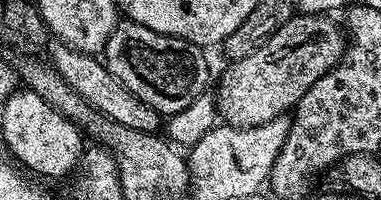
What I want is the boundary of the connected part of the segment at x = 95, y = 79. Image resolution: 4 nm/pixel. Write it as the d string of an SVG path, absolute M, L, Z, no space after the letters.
M58 40L52 43L47 50L48 56L46 55L49 64L63 77L65 84L74 88L92 108L101 111L110 122L116 122L125 128L133 128L146 134L154 134L160 129L158 127L161 122L160 114L149 108L149 104L145 104L140 98L133 96L133 92L129 92L129 88L125 88L125 84L121 84L117 76L110 74L106 65L98 57L83 54Z

